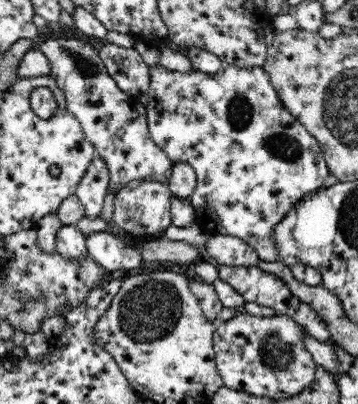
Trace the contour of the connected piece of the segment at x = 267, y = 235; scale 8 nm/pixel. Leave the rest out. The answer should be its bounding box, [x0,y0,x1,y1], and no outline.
[145,66,330,262]

